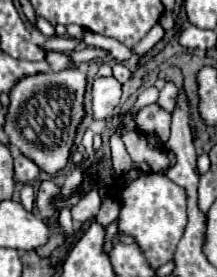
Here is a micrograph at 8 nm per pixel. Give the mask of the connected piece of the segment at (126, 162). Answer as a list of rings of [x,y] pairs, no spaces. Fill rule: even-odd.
[[[112,136],[110,138],[110,148],[112,148],[112,168],[118,176],[126,174],[132,168],[132,158],[128,156],[120,136]]]

